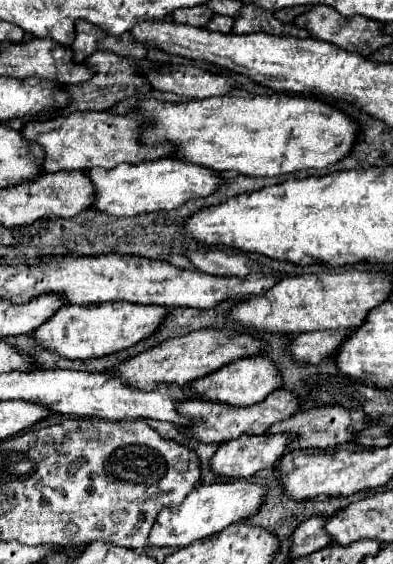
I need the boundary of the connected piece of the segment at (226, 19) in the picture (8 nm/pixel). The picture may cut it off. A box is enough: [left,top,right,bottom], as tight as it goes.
[207,16,233,32]

